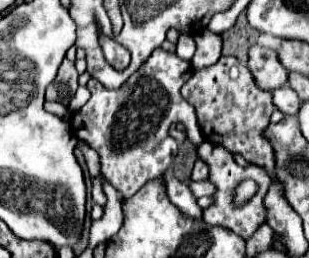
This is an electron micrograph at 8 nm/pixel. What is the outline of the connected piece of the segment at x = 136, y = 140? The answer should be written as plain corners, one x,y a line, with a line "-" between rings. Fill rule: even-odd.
161,47
151,53
151,57
141,65
141,69
129,77
129,81
121,89
105,89
97,79
89,79
87,87
91,91
91,99
73,113
71,127
77,139
85,141
93,147
101,157
103,177
123,195
135,195
147,181
157,179
165,173
165,163
161,157
155,157
157,147
169,137
167,129
173,121
185,123
191,143
199,145
203,141
201,129
195,119
195,109
181,97
179,89
191,77
191,63
183,63
177,55
163,51
-
151,119
157,119
151,125
-
161,119
161,121
159,121

